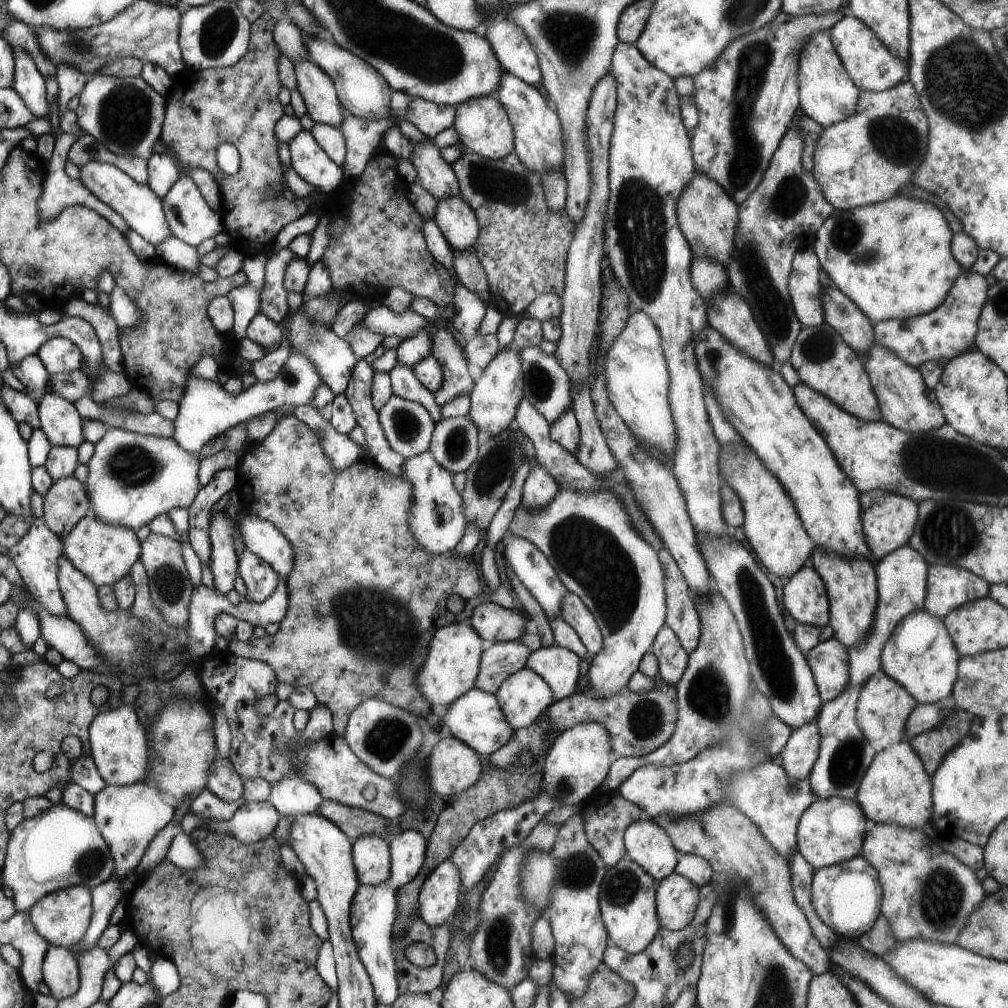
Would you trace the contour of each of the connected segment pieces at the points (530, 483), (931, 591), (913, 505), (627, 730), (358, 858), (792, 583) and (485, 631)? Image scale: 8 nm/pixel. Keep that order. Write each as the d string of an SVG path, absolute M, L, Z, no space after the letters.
M537 460L523 482L521 502L527 506L541 506L543 502L549 502L549 498L555 494L557 488L559 488L559 482L555 480L555 476L551 476L545 470L545 466Z
M929 566L923 602L929 616L943 620L949 610L979 598L989 598L989 586L979 576L957 566Z
M867 490L859 496L861 502L861 520L863 520L863 534L865 542L869 542L871 552L877 560L891 554L893 550L907 546L915 524L919 520L919 502L905 498L901 494L887 494L885 490Z
M659 676L655 678L655 690L649 694L633 694L623 690L621 694L613 694L605 700L591 700L579 692L567 696L547 708L547 720L557 730L567 730L575 724L599 724L609 738L609 750L613 758L643 758L663 746L675 726L677 704L675 704L675 690L667 686Z
M369 832L353 840L353 854L355 854L355 868L359 870L361 884L377 884L391 878L391 842L389 838Z
M807 566L799 568L783 586L783 610L803 626L829 626L829 600L819 574Z
M479 602L473 606L467 626L481 638L489 642L509 642L517 640L521 634L521 614L515 610L505 610L495 604Z

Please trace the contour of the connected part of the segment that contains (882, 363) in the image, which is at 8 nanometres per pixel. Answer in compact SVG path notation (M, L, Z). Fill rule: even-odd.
M879 344L869 350L869 356L863 364L865 364L867 378L871 382L871 390L877 398L881 422L905 434L929 434L931 430L937 430L945 424L937 398L933 390L923 384L923 378L917 372L917 368L907 366L905 362L889 354L889 350L883 350L883 346Z

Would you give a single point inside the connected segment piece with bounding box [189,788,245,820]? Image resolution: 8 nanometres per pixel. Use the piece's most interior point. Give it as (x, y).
(208, 805)

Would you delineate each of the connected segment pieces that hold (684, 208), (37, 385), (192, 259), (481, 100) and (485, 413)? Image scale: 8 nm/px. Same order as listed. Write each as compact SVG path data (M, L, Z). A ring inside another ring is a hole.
M693 170L689 180L683 184L675 198L675 216L681 234L685 236L689 248L697 256L711 256L721 264L727 264L733 230L737 220L737 204L729 198L729 194L719 186L713 178L709 178L703 170Z
M27 356L21 360L21 364L13 370L15 378L21 382L21 386L25 388L27 396L31 396L31 400L35 400L35 404L39 404L39 400L49 394L49 374L43 366L43 362L39 362L37 356Z
M167 238L161 244L157 244L155 256L157 256L157 260L161 260L163 264L167 264L175 270L185 270L185 272L197 274L201 268L201 258L199 258L197 250L193 250L191 246L185 246L177 238Z
M475 96L455 104L455 122L453 130L457 132L459 142L467 148L467 152L475 152L487 160L501 160L507 154L515 152L513 144L513 130L509 118L501 104L493 96Z
M515 348L501 350L495 354L495 358L483 368L481 378L473 384L469 392L469 414L467 418L475 426L477 434L485 434L489 438L495 438L497 434L503 434L511 430L515 424L515 412L517 404L523 398L523 378L521 378L521 366Z

